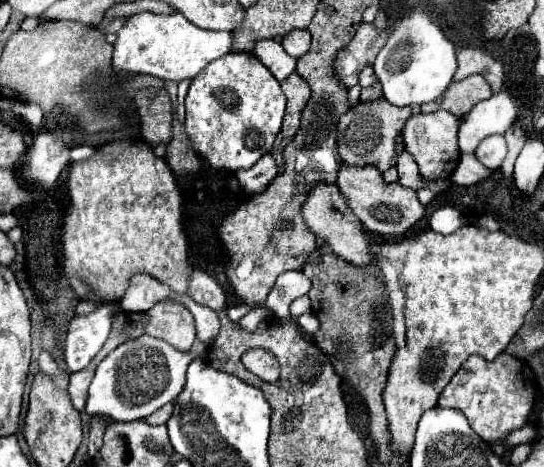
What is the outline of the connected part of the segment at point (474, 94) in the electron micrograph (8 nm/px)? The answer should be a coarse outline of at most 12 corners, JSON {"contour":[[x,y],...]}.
{"contour":[[472,74],[444,92],[440,108],[464,118],[478,102],[492,96],[482,74]]}

